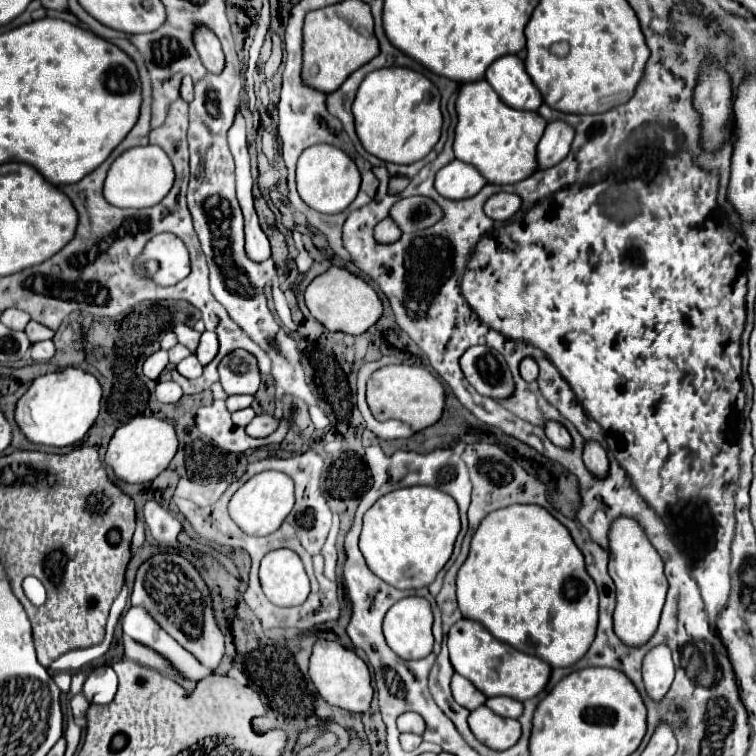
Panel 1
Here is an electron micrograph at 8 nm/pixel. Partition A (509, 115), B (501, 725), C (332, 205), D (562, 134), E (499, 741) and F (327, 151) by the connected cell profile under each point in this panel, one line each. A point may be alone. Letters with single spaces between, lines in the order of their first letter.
A
B E
C F
D

